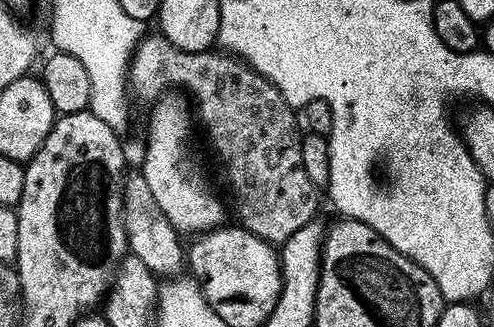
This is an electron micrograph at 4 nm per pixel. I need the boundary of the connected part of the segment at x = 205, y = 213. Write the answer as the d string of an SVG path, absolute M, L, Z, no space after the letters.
M172 94L161 95L157 99L161 100L152 108L152 117L148 120L148 149L144 152L142 171L158 206L162 206L162 214L166 214L178 233L203 234L217 227L220 204L188 145L192 136L192 120L194 124L189 101L187 104L180 96L168 95Z

